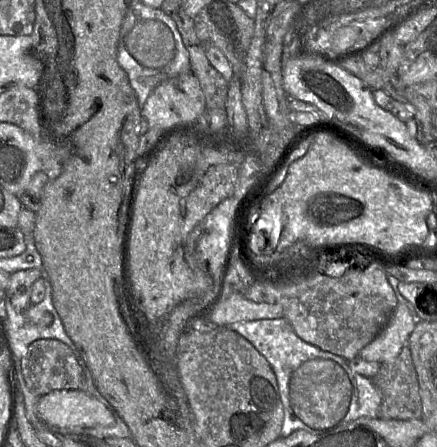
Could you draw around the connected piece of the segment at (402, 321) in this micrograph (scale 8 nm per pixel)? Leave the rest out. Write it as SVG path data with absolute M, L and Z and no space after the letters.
M397 304L387 324L358 356L370 362L386 363L397 358L417 323L408 307Z

